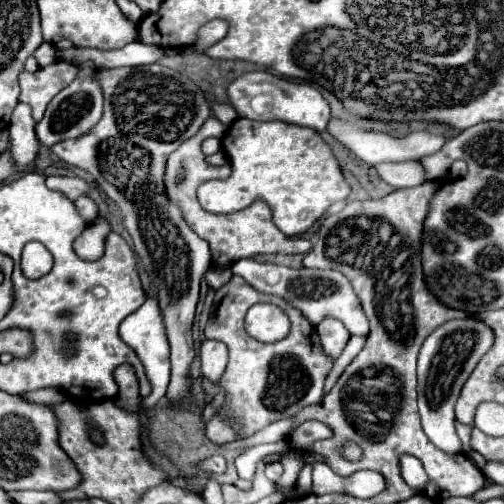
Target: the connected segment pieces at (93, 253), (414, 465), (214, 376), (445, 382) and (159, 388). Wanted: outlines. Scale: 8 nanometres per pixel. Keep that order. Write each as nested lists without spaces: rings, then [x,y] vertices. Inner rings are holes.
[[[97,218],[91,226],[75,240],[75,254],[83,260],[99,260],[105,252],[105,236],[111,232],[109,222],[105,218]]]
[[[403,454],[401,460],[399,460],[399,466],[401,466],[401,476],[403,476],[403,480],[405,480],[411,488],[421,490],[421,488],[425,486],[427,476],[425,476],[423,464],[421,464],[419,460],[415,460],[415,458],[409,456],[409,454]]]
[[[203,340],[201,344],[201,370],[211,382],[217,382],[227,366],[227,346],[217,340]]]
[[[481,350],[481,354],[419,354],[417,362],[417,374],[419,374],[419,414],[421,414],[421,424],[423,432],[427,438],[441,450],[457,454],[463,452],[461,440],[455,434],[455,402],[457,396],[465,384],[465,380],[471,376],[475,370],[477,362],[483,358],[487,350]]]
[[[155,292],[147,294],[147,300],[145,304],[135,310],[133,314],[129,314],[121,326],[119,326],[119,334],[123,336],[125,344],[129,344],[137,354],[139,354],[139,360],[143,362],[143,366],[147,368],[147,376],[151,380],[151,386],[153,386],[153,392],[145,398],[145,408],[153,408],[157,404],[157,400],[161,396],[165,396],[167,392],[167,386],[169,386],[169,380],[171,380],[171,360],[169,360],[169,346],[167,346],[167,334],[163,330],[163,312],[159,310],[159,302],[155,298]]]

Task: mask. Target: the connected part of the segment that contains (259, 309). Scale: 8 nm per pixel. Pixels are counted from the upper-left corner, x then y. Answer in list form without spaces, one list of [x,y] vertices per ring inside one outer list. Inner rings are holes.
[[[273,304],[253,305],[245,316],[246,332],[249,332],[249,336],[263,340],[265,343],[285,338],[290,328],[288,316]]]

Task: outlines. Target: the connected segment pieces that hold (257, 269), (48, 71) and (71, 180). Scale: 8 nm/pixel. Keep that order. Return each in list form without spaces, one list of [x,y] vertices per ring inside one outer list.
[[[251,258],[239,260],[231,266],[233,274],[243,276],[253,288],[257,288],[259,292],[269,292],[269,294],[277,294],[281,298],[285,298],[287,302],[291,302],[295,308],[299,308],[313,324],[317,324],[319,320],[323,320],[325,316],[333,316],[337,320],[341,320],[345,324],[345,328],[349,330],[351,338],[343,350],[343,354],[335,360],[327,382],[325,382],[325,392],[329,392],[333,388],[333,384],[339,380],[341,372],[347,368],[347,364],[351,364],[351,360],[361,352],[361,348],[365,346],[365,338],[359,336],[367,336],[367,316],[361,314],[361,302],[351,286],[351,282],[339,274],[337,270],[315,270],[315,268],[287,268],[287,266],[279,266],[279,264],[267,264],[267,262],[255,262]]]
[[[55,62],[47,68],[39,68],[37,72],[23,70],[19,74],[21,84],[21,102],[29,104],[32,116],[38,123],[42,120],[49,102],[55,94],[65,88],[77,74],[77,66],[67,62]]]
[[[49,176],[47,186],[51,190],[63,192],[71,200],[77,200],[79,196],[83,196],[87,192],[87,182],[77,176]]]

